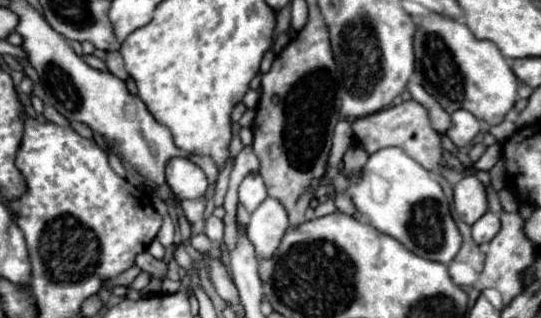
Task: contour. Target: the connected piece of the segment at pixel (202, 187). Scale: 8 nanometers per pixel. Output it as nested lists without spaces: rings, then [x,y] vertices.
[[[175,157],[167,163],[165,167],[167,183],[171,185],[173,193],[183,201],[183,199],[199,199],[205,197],[209,183],[203,173],[203,169],[189,159]]]

